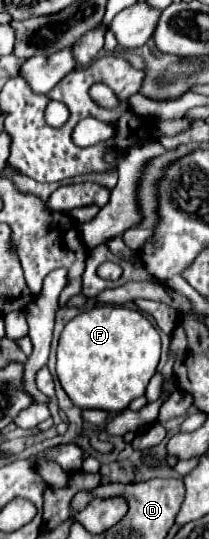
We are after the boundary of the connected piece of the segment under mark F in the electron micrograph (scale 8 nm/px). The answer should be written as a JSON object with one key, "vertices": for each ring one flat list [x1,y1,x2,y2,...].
{"vertices":[[97,305,73,317,59,339,57,377,73,405,81,409,121,411,131,399,145,395,161,355,157,329,139,311,125,305]]}

